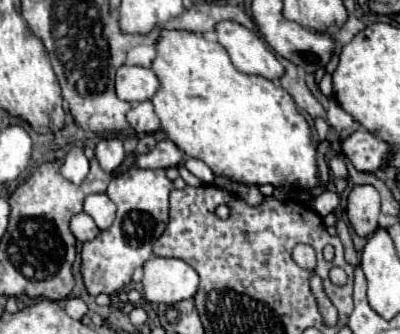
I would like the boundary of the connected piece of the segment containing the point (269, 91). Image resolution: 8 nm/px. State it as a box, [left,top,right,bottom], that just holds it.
[152,30,320,190]

